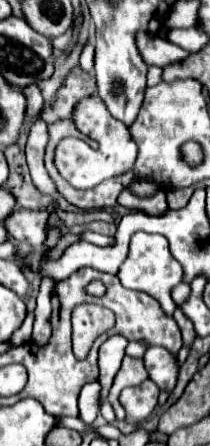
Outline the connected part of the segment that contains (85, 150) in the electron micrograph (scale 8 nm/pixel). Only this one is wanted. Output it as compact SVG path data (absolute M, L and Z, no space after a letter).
M86 96L78 100L72 112L72 120L84 136L96 140L100 146L95 150L80 138L64 138L56 146L54 164L58 170L66 170L66 176L62 178L68 180L74 188L94 188L96 184L132 168L132 162L136 160L136 144L130 140L128 128L122 122L106 118L106 106L98 96Z

